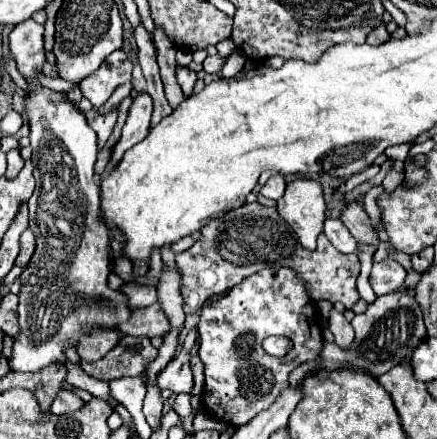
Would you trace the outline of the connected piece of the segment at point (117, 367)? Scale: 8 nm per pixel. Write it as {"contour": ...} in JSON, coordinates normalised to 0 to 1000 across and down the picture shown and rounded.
{"contour":[[[281,765],[277,779],[222,825],[183,822],[183,834],[204,856],[227,866],[263,866],[281,856],[318,856],[332,834],[350,825],[359,811],[359,793],[341,779],[341,770]]]}

